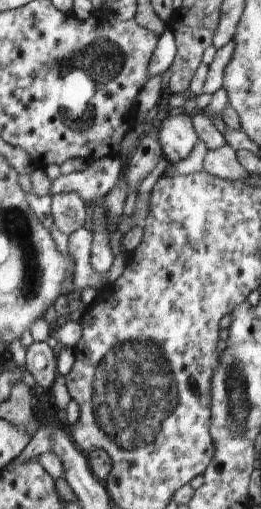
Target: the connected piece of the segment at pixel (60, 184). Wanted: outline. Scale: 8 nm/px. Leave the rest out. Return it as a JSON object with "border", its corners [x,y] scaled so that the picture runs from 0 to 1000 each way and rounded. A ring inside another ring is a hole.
{"border":[[[452,303],[383,308],[337,318],[318,336],[226,346],[195,356],[192,383],[295,377],[345,413],[444,365],[471,348],[471,312]]]}

